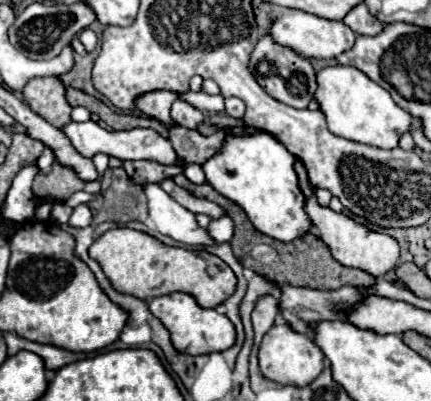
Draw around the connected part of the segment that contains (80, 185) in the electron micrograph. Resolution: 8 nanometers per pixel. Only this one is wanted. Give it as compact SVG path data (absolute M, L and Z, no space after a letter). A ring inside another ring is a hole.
M57 160L51 166L49 174L37 174L33 182L33 192L41 200L67 202L75 192L85 188L85 180L81 180L73 168L61 166Z

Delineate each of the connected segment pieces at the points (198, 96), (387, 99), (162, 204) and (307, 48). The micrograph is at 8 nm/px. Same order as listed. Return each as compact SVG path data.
M185 92L181 98L187 100L187 102L191 102L193 106L201 108L203 112L209 112L209 114L223 112L223 96L221 94L209 96L205 92Z
M353 66L323 68L321 72L317 72L317 84L319 88L315 92L315 98L323 114L327 116L329 130L335 136L391 150L399 146L399 138L411 128L413 116L399 108L389 92L385 92L385 88L369 80L369 76Z
M149 182L143 186L143 190L149 202L149 216L161 234L183 244L213 244L205 228L197 226L195 214L177 204L159 184Z
M287 10L283 12L273 26L269 28L269 34L273 36L273 40L281 46L289 46L295 52L307 56L307 58L335 58L341 52L353 48L357 34L345 24L345 22L335 22L335 20L325 20L321 16L313 16L309 12L301 12L301 10Z

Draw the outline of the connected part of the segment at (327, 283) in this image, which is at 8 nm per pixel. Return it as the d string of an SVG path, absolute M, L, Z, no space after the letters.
M183 174L175 176L173 180L181 188L189 190L193 196L207 198L207 200L219 204L221 208L225 208L225 214L235 222L235 236L231 238L231 246L233 246L233 252L235 252L237 260L243 264L243 268L251 268L257 274L267 276L271 282L275 282L275 284L291 284L291 286L309 286L309 288L319 288L319 290L335 290L335 288L341 288L341 286L367 288L367 286L373 286L377 282L367 272L363 272L359 268L347 268L347 266L339 264L337 260L333 260L333 256L329 252L329 246L325 246L323 240L319 240L315 234L313 236L309 234L309 238L305 236L305 252L303 252L299 248L299 242L297 242L297 246L295 246L295 242L293 244L285 244L285 242L277 242L277 240L261 234L261 232L257 232L253 228L253 224L247 220L245 212L235 202L231 202L225 196L221 196L215 188L205 190L203 186L197 186L197 184L189 182Z

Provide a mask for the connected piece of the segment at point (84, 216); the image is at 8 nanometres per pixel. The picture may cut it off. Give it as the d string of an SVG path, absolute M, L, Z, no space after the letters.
M87 204L77 206L75 212L73 212L73 216L71 216L71 220L69 220L69 224L75 226L75 228L89 226L89 224L91 224L91 210L89 210L89 206L87 206Z

